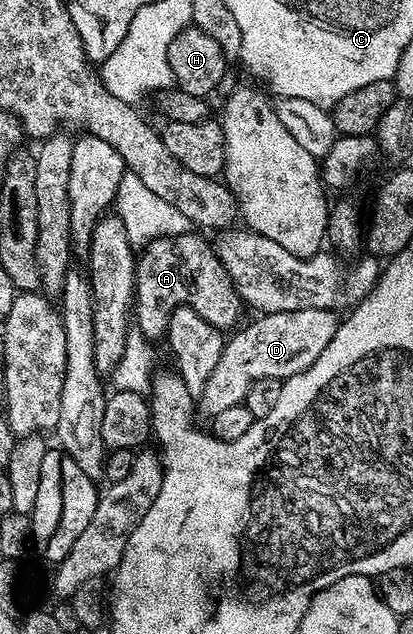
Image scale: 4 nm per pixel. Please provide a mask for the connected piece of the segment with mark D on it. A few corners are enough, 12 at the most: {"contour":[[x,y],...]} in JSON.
{"contour":[[320,308],[262,314],[225,339],[196,402],[213,416],[254,382],[304,372],[340,321]]}

